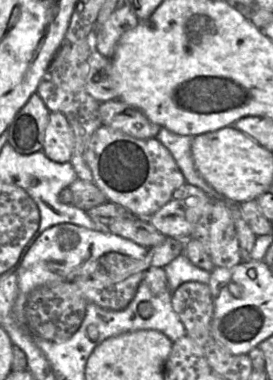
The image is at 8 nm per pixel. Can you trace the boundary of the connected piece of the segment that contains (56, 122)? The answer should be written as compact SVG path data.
M51 112L42 152L54 162L65 163L71 160L74 146L74 132L64 114Z

